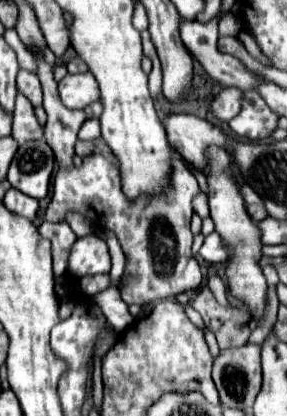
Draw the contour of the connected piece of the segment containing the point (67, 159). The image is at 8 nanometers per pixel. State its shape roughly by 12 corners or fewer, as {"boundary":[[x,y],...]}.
{"boundary":[[36,55],[48,123],[46,143],[60,169],[74,167],[84,110],[60,101],[52,65]]}

